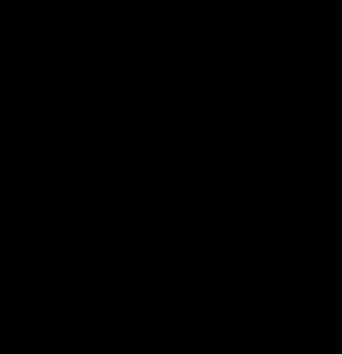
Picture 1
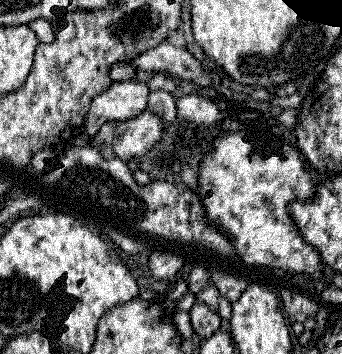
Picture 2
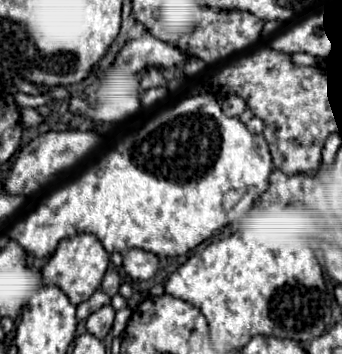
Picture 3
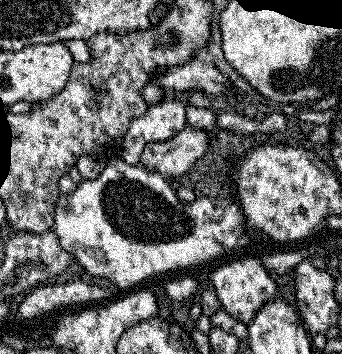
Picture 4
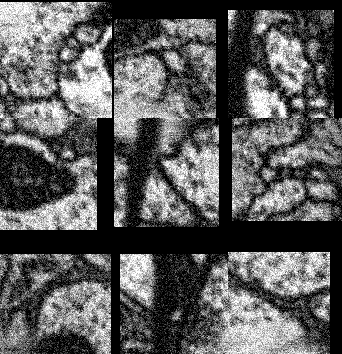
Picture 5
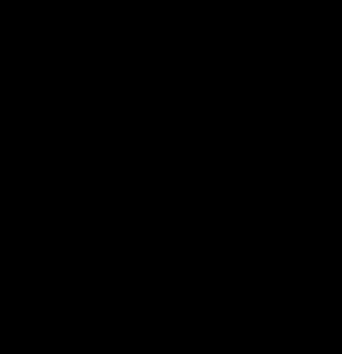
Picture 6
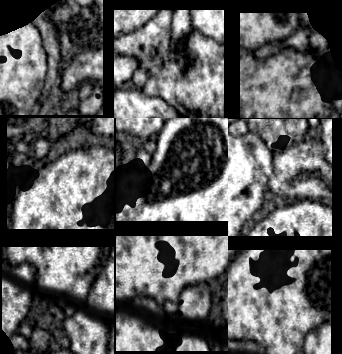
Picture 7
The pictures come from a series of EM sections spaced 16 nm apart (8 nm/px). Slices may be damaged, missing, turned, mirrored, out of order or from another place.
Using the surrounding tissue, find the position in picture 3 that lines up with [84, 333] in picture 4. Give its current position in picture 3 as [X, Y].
[240, 318]

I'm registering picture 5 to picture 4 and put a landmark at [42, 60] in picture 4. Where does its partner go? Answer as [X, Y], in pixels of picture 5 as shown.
[134, 73]

